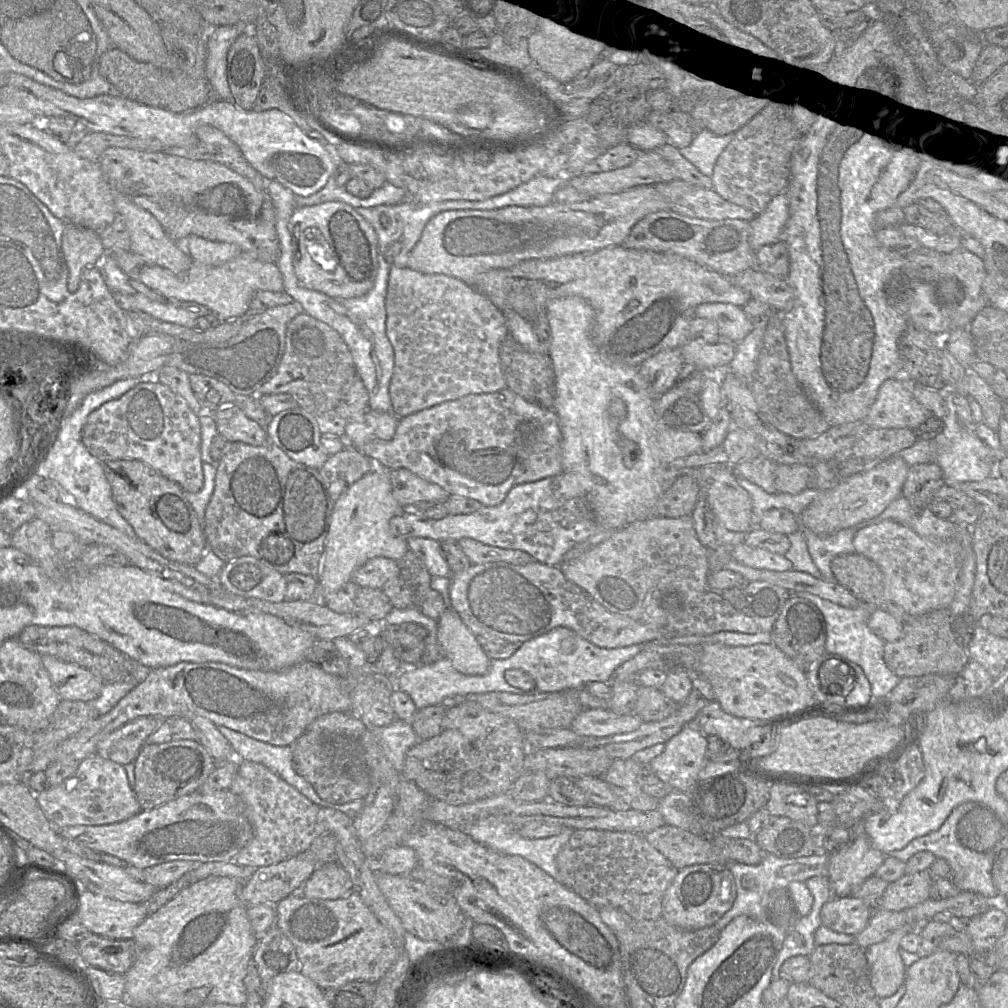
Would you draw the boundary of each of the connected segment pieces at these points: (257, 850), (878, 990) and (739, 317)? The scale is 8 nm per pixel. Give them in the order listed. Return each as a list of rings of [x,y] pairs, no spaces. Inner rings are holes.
[[[241,761],[229,790],[242,797],[246,805],[247,816],[254,826],[253,839],[233,860],[240,866],[257,869],[279,863],[306,851],[316,838],[326,833],[326,828],[318,817],[320,806],[262,764]]]
[[[910,922],[895,930],[885,940],[872,944],[865,950],[866,959],[869,966],[869,975],[871,986],[879,998],[890,997],[894,995],[901,985],[905,983],[907,967],[905,966],[901,955],[901,939],[911,932],[921,933],[928,922]]]
[[[731,303],[700,304],[695,310],[695,316],[713,321],[718,327],[719,334],[735,343],[746,337],[755,326],[742,307]]]

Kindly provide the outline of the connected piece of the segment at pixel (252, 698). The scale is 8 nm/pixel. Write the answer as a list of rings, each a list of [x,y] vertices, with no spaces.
[[[309,660],[279,671],[248,670],[220,662],[180,662],[173,666],[151,669],[147,678],[122,698],[110,712],[94,719],[78,734],[38,755],[29,765],[29,774],[46,771],[56,762],[81,763],[85,758],[96,753],[97,745],[101,740],[139,717],[157,716],[164,719],[189,720],[201,716],[217,726],[224,726],[255,740],[274,746],[289,746],[304,734],[317,718],[338,711],[351,711],[347,681],[323,671]]]

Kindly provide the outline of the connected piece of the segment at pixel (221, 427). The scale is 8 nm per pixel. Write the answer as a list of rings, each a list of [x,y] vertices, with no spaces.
[[[224,405],[214,414],[218,434],[228,442],[262,446],[269,442],[265,428],[246,416],[238,405]]]

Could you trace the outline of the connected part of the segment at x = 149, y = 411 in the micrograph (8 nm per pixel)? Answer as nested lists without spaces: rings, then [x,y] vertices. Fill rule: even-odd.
[[[159,381],[140,382],[121,397],[104,403],[87,417],[82,441],[100,462],[139,460],[178,484],[184,492],[196,493],[203,486],[200,417],[186,401]]]

